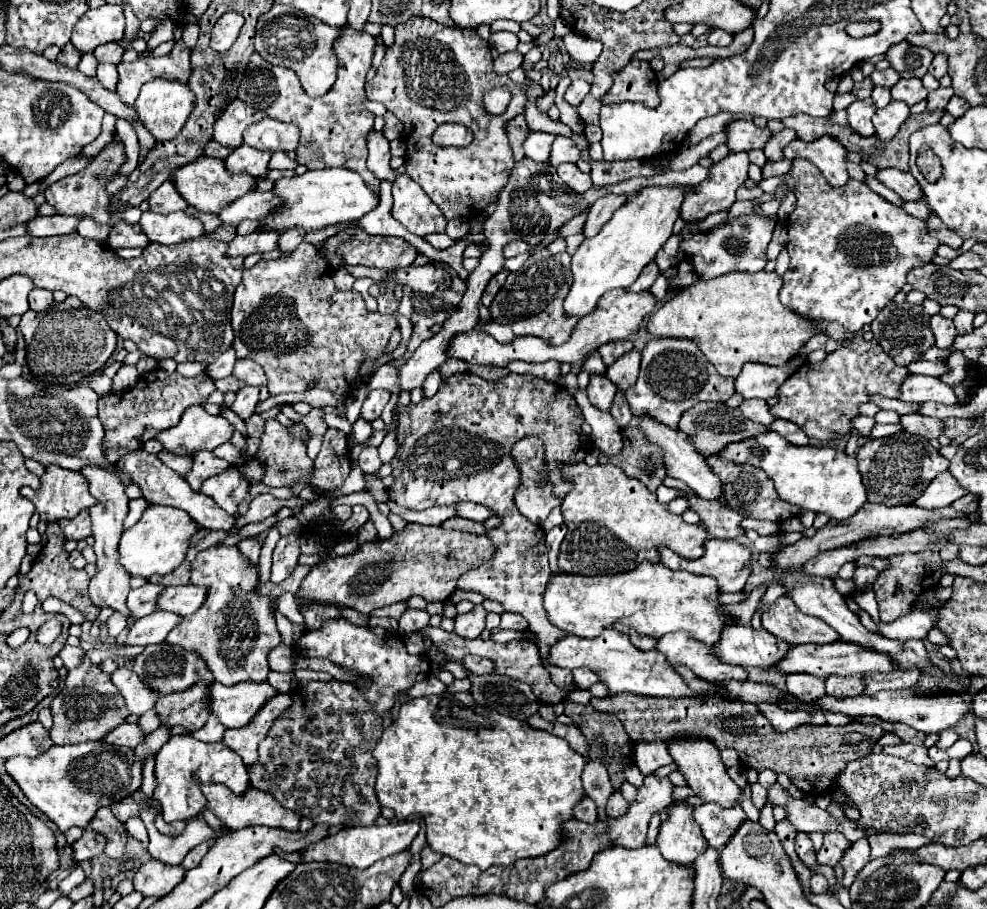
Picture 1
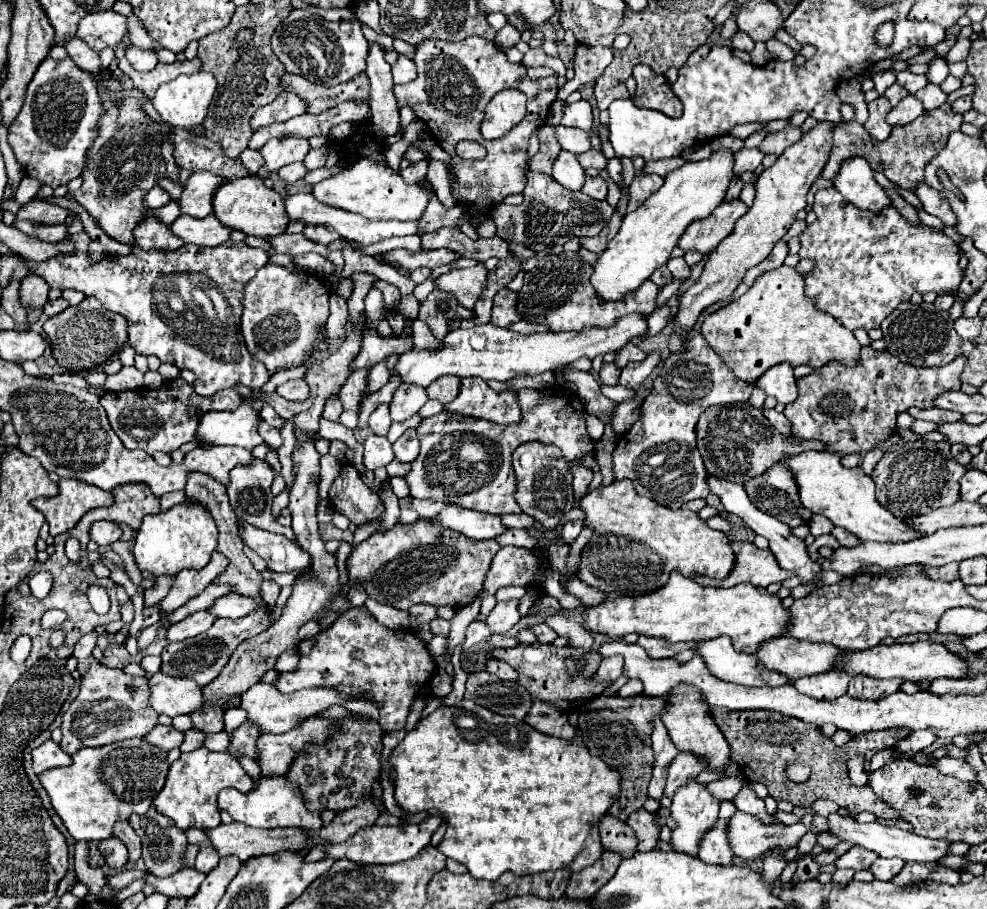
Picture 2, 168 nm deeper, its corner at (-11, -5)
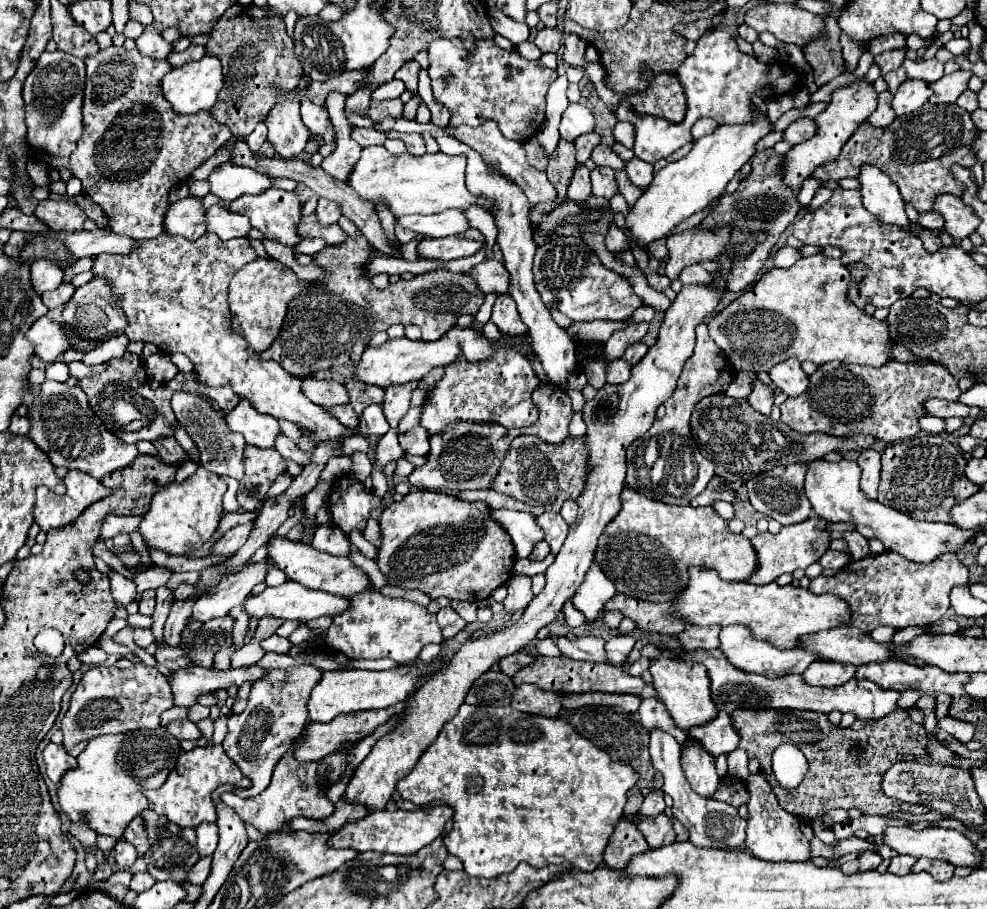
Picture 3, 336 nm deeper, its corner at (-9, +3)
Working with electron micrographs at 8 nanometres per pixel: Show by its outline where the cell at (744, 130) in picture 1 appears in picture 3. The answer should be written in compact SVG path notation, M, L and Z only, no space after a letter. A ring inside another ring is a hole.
M800 118L784 130L784 140L788 140L790 144L800 144L812 138L814 134L816 134L816 122L810 118Z

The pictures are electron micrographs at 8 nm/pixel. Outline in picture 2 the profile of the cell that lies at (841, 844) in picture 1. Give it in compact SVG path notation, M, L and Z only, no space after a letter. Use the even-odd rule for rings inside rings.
M852 846L844 856L840 856L836 860L838 868L852 868L852 870L868 870L868 866L876 860L874 852L866 850L866 848L858 848Z

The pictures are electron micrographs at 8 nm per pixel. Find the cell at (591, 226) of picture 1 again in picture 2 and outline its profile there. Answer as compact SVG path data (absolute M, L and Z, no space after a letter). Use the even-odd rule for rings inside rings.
M644 174L644 176L636 176L634 182L630 184L630 202L626 212L636 210L652 192L656 192L662 186L664 178L660 178L658 174Z

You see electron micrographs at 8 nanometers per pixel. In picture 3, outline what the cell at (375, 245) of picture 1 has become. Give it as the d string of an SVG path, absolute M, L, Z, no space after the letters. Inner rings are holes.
M470 228L468 232L460 236L448 236L448 238L426 238L418 246L418 254L422 258L438 258L438 260L456 260L476 254L484 246L484 234L476 228Z

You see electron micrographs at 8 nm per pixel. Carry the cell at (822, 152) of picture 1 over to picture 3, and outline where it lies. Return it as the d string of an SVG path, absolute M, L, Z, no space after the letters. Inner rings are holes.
M862 166L858 180L862 184L860 192L864 208L878 216L884 224L896 224L910 232L904 200L900 196L900 190L892 184L892 180L888 180L888 176L880 172L876 166Z

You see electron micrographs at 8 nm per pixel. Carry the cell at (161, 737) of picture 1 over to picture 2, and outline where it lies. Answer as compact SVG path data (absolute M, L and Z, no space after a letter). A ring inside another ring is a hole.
M192 728L192 730L188 730L188 732L184 734L184 742L182 742L180 750L182 750L182 752L190 752L190 750L200 748L202 744L204 744L204 734L198 732L196 728Z

